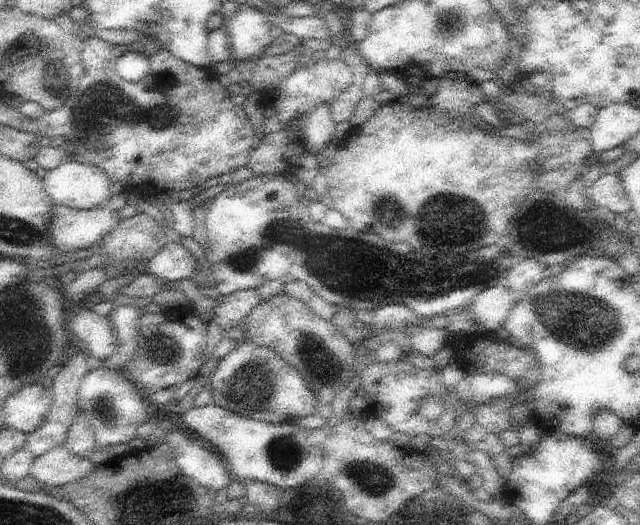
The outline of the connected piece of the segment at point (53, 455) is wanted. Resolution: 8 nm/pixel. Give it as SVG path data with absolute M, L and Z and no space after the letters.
M62 445L36 457L31 475L43 485L59 487L85 479L95 467L89 458L78 456Z

